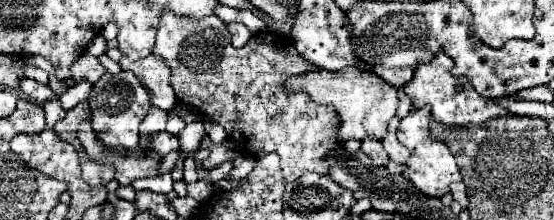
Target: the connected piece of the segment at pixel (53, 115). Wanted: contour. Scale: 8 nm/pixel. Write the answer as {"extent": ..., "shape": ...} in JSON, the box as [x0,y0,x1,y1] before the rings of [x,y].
{"extent":[42,98,66,130],"shape":[[[58,98],[48,100],[42,108],[44,108],[44,112],[46,112],[46,124],[48,124],[48,128],[50,128],[50,130],[54,128],[54,124],[56,124],[60,118],[64,118],[64,116],[66,116],[66,110],[62,108],[62,104],[60,104],[60,100],[58,100]]]}

